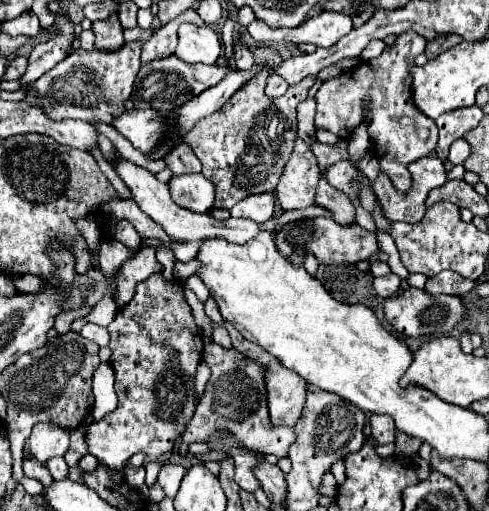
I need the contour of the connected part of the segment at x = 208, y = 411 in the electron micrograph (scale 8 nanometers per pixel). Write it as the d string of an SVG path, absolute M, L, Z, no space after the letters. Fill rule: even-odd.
M217 343L205 347L203 359L211 367L211 379L203 397L199 399L193 421L187 425L181 437L183 443L189 445L207 441L209 437L217 435L231 435L235 441L239 441L247 449L253 449L255 453L273 453L277 457L287 457L289 445L295 441L295 433L275 427L269 419L265 367L261 363L255 363L253 359L247 359L247 355L239 351L233 351L233 347L225 349Z

